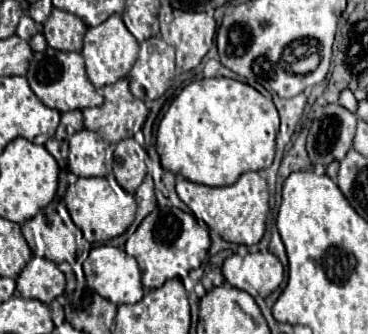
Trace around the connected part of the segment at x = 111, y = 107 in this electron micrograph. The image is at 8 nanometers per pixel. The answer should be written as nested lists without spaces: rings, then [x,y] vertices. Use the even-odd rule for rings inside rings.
[[[127,79],[103,87],[103,97],[103,105],[83,109],[85,129],[103,135],[111,145],[133,137],[142,129],[149,111],[141,99],[131,95]]]

